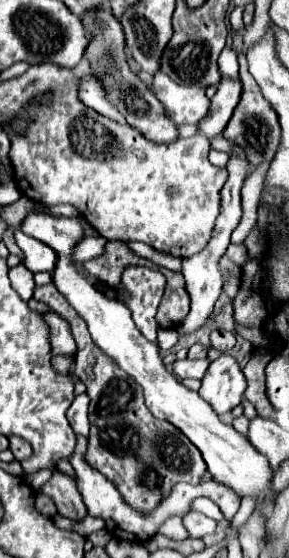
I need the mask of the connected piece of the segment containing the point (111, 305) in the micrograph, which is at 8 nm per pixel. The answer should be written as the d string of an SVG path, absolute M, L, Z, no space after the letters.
M28 214L22 224L22 232L48 244L52 250L56 250L58 264L54 270L54 284L60 290L60 294L66 296L70 306L76 308L80 318L88 324L94 344L98 344L128 376L132 376L142 386L148 410L156 418L174 424L202 452L204 462L208 464L208 472L212 474L212 480L234 488L240 496L254 494L258 498L258 506L266 496L272 496L270 492L272 470L268 466L268 460L260 452L256 452L254 446L240 432L220 422L218 414L210 408L210 404L206 404L196 392L182 386L182 382L174 378L170 370L166 370L166 366L162 364L162 358L158 356L158 350L160 350L158 344L148 342L138 332L138 328L132 322L128 306L124 302L118 302L116 298L106 298L74 266L70 258L72 246L84 236L80 228L80 220L76 216L56 218L56 216L44 216L44 214Z

